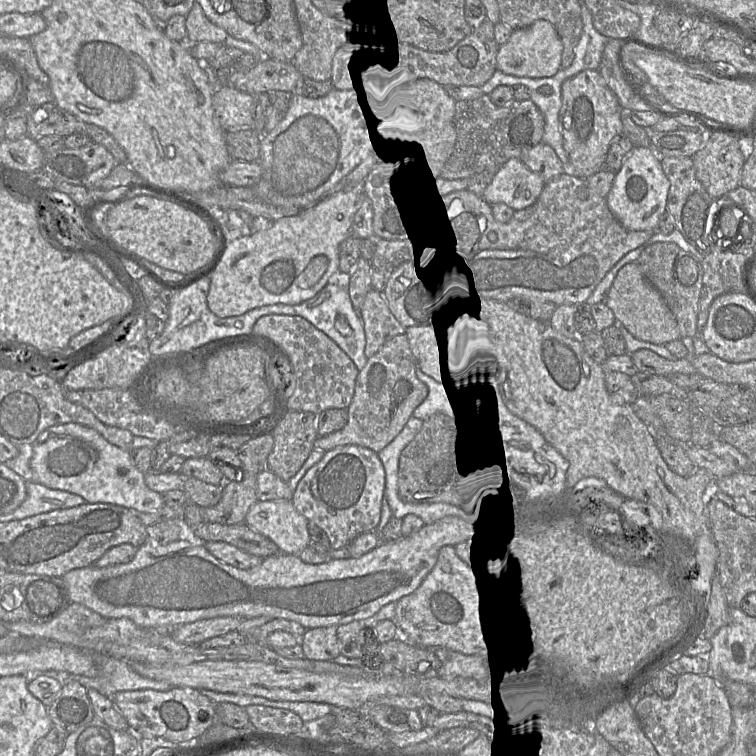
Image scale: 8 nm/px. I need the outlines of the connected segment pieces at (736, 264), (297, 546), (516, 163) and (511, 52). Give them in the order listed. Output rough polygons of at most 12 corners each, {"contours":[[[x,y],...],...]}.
{"contours":[[[718,249],[703,257],[697,334],[702,334],[712,302],[743,293],[750,253]],[[290,499],[257,501],[244,523],[280,553],[309,545],[308,520]],[[520,158],[496,171],[482,196],[514,211],[537,200],[546,181]],[[546,20],[513,30],[496,69],[545,78],[561,68],[562,41]]]}

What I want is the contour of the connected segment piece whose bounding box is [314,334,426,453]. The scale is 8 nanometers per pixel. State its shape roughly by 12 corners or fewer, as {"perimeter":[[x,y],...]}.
{"perimeter":[[405,334],[357,375],[346,425],[328,451],[380,452],[426,397]]}

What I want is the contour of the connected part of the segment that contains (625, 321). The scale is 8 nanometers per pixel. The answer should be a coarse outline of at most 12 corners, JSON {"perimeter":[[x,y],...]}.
{"perimeter":[[636,262],[605,304],[637,339],[680,340],[678,323]]}

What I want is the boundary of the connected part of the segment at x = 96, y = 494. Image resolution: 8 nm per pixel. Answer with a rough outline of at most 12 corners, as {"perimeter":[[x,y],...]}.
{"perimeter":[[78,423],[32,443],[34,482],[155,512],[130,450]]}

